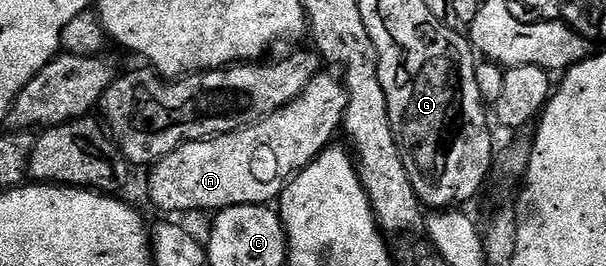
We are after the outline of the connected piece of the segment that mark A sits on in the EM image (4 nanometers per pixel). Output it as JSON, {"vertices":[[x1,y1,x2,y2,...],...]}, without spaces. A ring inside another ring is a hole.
{"vertices":[[320,74,305,86,303,94,289,102,281,110,269,114,260,124,233,130,212,140,189,142,173,154,161,158,151,169,147,180,147,192,151,200,163,212,208,212,214,214,225,208,246,204,266,204,278,201,292,176,309,166,325,149,332,147,335,135,343,128,343,116,347,112,347,90,342,79]]}

